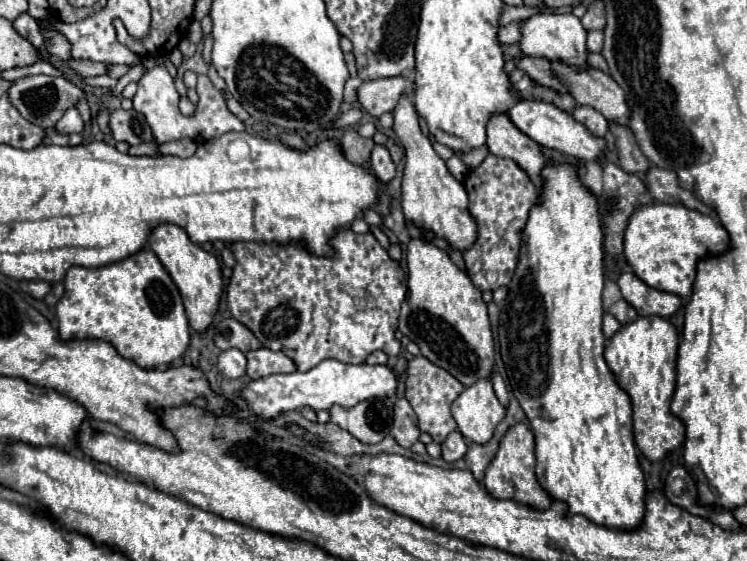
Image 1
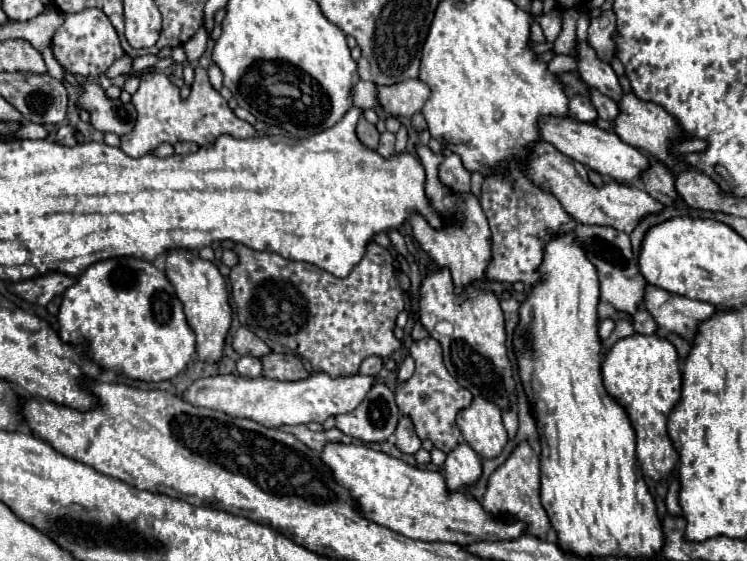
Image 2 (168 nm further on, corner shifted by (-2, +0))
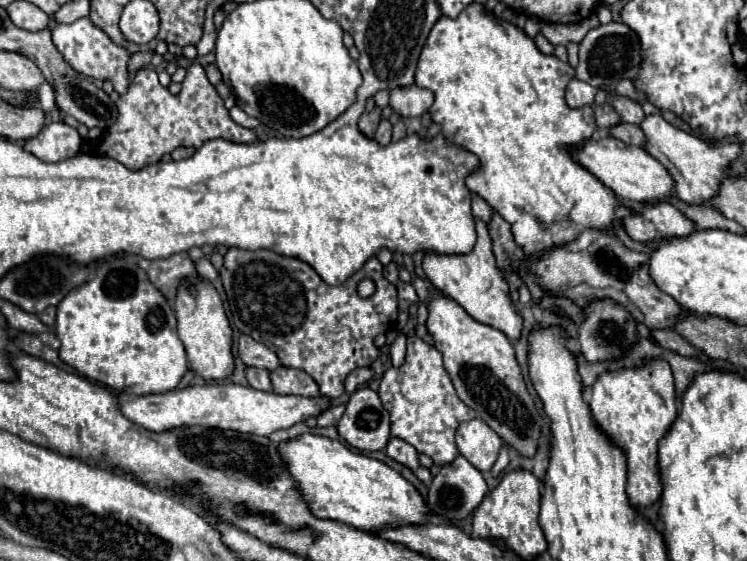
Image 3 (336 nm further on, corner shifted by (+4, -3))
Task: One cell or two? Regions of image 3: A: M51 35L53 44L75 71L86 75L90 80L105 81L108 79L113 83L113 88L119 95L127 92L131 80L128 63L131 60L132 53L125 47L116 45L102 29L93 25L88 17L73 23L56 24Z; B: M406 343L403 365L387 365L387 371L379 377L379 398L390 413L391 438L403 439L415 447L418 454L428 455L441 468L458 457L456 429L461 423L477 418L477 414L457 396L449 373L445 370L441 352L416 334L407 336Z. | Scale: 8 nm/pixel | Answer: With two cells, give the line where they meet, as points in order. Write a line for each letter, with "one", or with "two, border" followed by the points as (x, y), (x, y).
A: one
B: one

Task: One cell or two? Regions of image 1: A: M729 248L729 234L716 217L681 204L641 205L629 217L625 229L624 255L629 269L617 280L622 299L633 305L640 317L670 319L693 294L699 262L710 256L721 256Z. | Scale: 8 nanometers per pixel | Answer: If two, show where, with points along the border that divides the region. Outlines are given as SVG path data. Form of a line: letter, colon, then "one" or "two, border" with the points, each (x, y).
A: two, border (628, 269), (652, 287), (675, 293), (684, 300)

